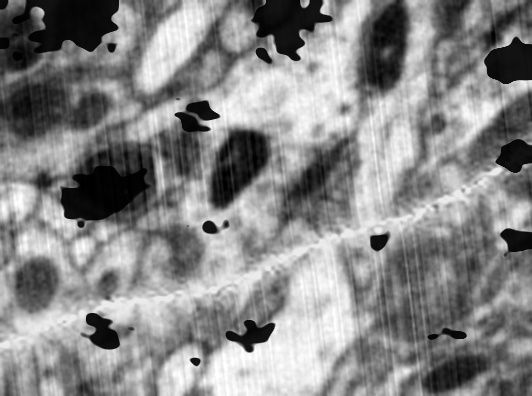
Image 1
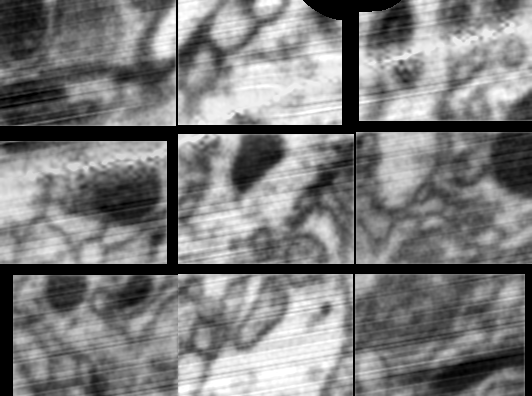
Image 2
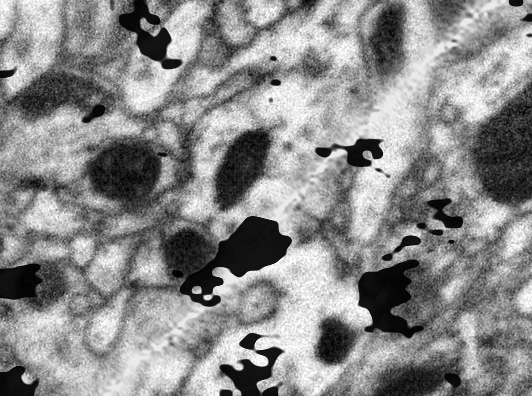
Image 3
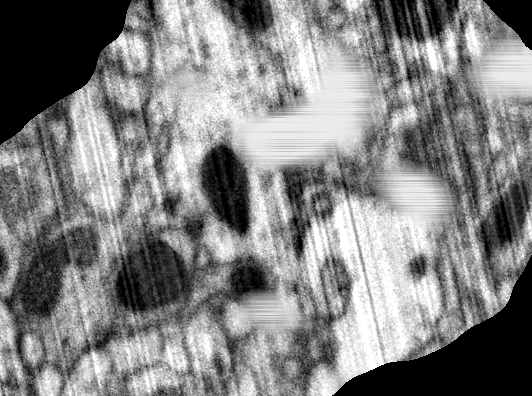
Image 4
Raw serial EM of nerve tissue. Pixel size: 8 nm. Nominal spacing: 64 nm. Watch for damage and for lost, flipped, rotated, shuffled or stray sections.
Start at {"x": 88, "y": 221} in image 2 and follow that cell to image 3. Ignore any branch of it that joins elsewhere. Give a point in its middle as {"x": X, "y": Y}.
{"x": 46, "y": 217}

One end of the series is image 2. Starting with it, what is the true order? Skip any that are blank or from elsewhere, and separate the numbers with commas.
2, 1, 4, 3

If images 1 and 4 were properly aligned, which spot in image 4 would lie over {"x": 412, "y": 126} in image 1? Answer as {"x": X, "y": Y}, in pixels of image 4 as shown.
{"x": 322, "y": 35}

